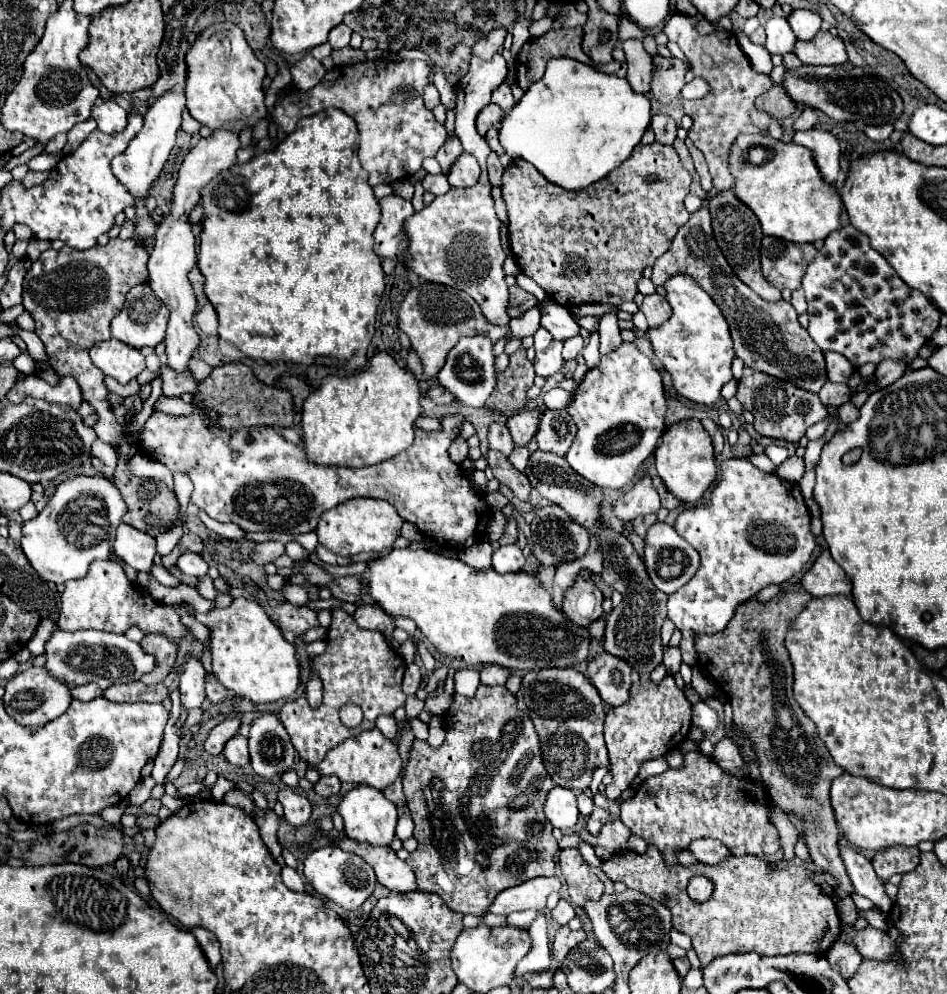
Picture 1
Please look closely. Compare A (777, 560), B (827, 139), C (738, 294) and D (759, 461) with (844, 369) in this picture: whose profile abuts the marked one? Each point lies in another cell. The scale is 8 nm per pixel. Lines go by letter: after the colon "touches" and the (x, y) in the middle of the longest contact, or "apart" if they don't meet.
A: apart
B: apart
C: touches (825, 366)
D: apart

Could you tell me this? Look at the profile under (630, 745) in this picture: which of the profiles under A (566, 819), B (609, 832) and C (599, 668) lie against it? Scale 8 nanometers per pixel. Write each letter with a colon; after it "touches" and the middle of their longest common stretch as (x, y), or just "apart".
A: apart
B: apart
C: touches (627, 700)

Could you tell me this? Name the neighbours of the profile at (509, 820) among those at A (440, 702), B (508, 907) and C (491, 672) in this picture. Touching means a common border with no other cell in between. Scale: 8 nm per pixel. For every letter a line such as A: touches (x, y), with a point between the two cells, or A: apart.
A: touches (449, 706)
B: touches (518, 885)
C: touches (492, 685)

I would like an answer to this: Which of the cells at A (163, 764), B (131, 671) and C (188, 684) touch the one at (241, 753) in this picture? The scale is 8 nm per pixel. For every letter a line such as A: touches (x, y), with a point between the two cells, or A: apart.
A: apart
B: apart
C: apart

